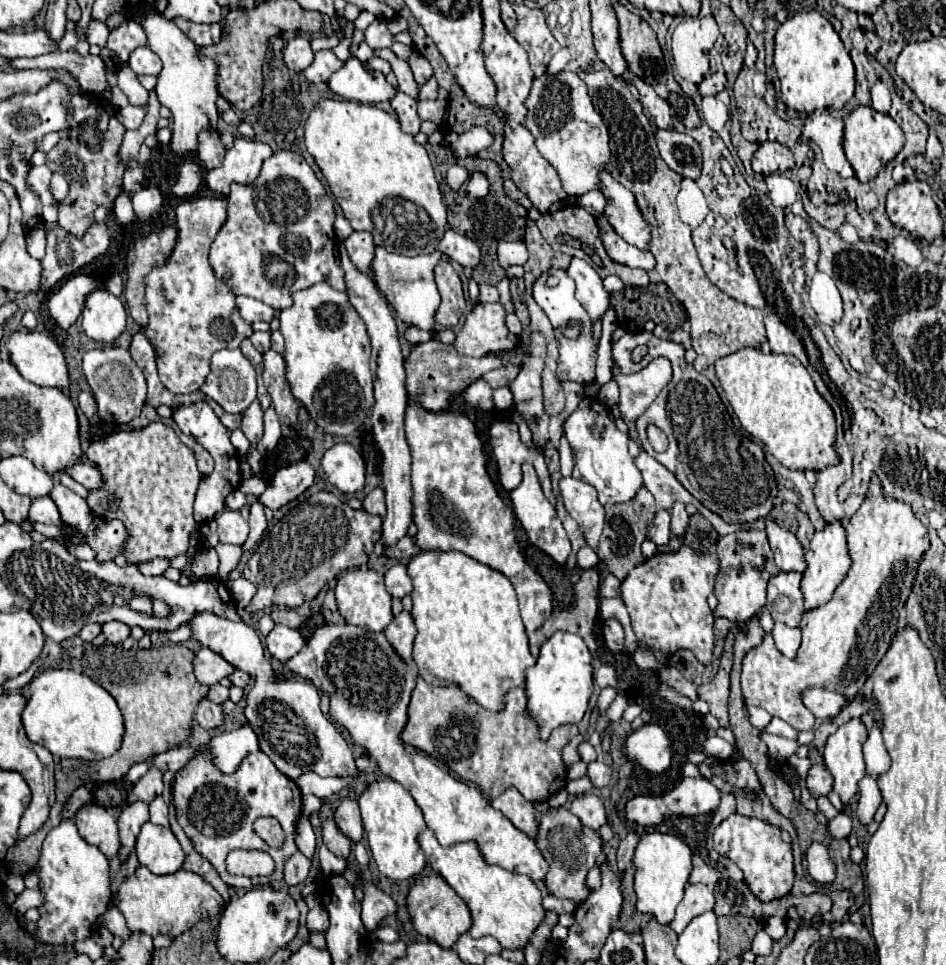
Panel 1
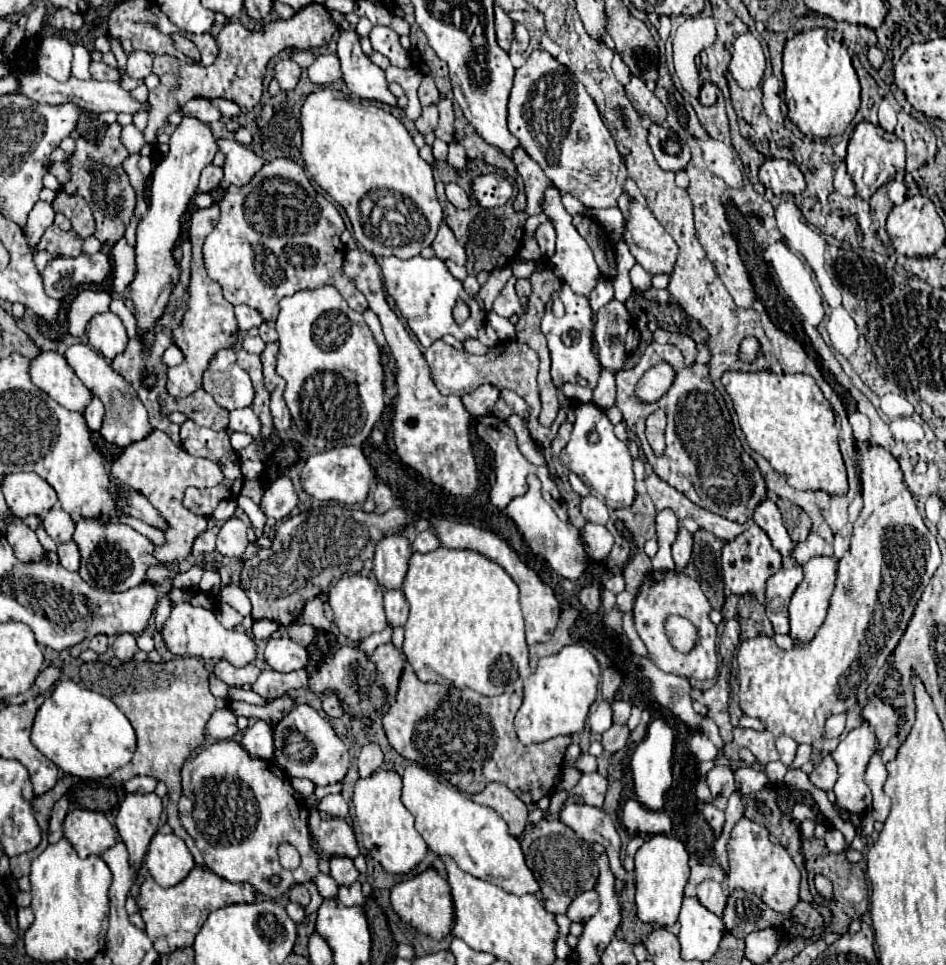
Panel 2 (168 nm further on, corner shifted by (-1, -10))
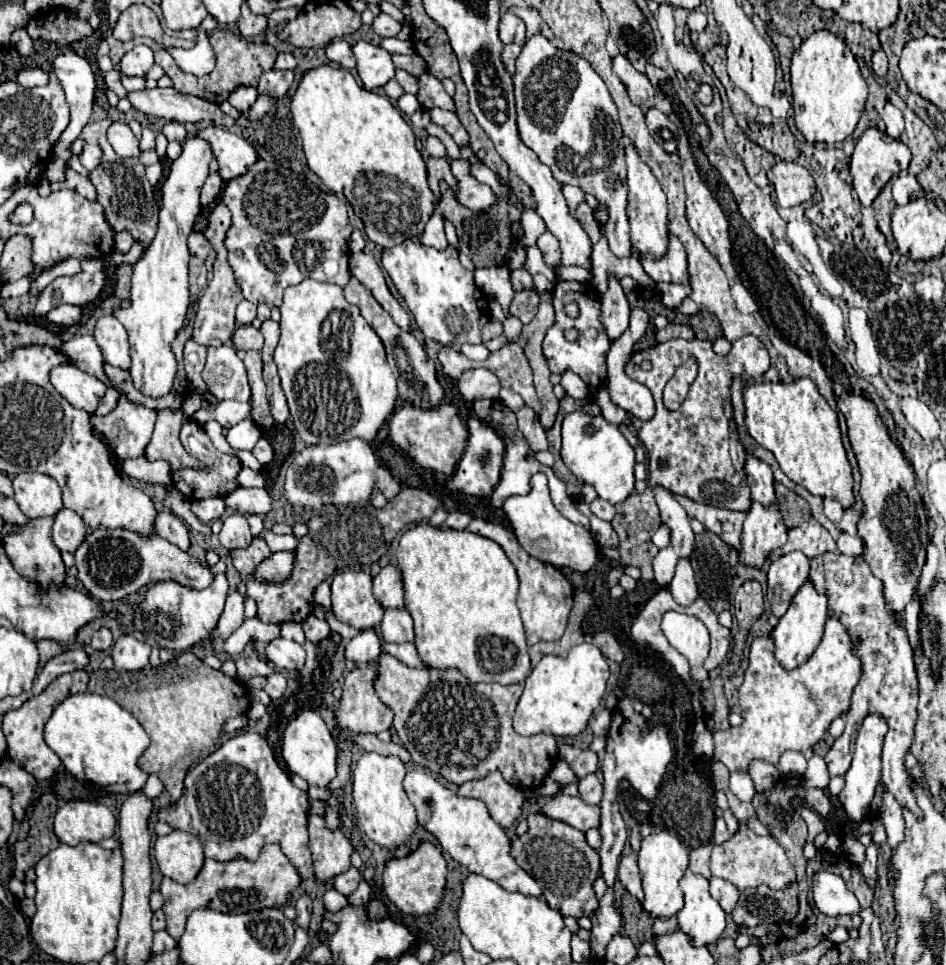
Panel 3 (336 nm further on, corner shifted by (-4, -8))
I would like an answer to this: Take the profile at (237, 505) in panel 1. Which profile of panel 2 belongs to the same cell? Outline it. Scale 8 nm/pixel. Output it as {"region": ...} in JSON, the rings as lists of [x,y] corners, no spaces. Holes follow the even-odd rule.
{"region":[[[222,500],[218,506],[216,506],[216,510],[212,512],[212,520],[216,520],[216,522],[226,522],[228,518],[232,518],[234,516],[234,510],[236,510],[236,502],[234,500]]]}

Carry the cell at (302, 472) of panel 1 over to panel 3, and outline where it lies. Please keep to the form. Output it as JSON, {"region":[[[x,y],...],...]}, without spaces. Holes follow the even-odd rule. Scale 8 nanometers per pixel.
{"region":[[[237,488],[229,492],[225,498],[225,506],[231,512],[241,514],[259,514],[265,516],[275,508],[275,498],[265,488]]]}

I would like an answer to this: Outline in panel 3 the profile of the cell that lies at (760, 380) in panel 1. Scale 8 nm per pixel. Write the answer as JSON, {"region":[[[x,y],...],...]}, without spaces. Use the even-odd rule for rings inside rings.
{"region":[[[809,378],[795,380],[791,384],[785,382],[761,382],[761,384],[749,384],[743,390],[745,400],[745,426],[749,436],[763,448],[775,454],[781,470],[797,484],[805,486],[813,496],[821,498],[835,498],[843,504],[843,508],[849,508],[853,498],[853,478],[851,478],[851,466],[845,456],[845,448],[841,442],[837,412],[827,404],[827,400],[817,392],[817,386]]]}

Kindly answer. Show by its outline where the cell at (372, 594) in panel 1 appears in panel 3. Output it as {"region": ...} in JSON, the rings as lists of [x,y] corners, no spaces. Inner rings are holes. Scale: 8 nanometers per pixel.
{"region":[[[349,570],[337,574],[331,584],[335,618],[357,630],[379,628],[385,610],[377,604],[371,588],[373,582],[367,572]]]}

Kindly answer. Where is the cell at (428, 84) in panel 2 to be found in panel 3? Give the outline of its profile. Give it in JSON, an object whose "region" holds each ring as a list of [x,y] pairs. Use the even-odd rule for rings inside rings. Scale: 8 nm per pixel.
{"region":[[[425,72],[419,76],[419,92],[417,100],[423,108],[443,108],[443,110],[455,110],[453,98],[445,92],[441,80],[437,80],[433,74]]]}

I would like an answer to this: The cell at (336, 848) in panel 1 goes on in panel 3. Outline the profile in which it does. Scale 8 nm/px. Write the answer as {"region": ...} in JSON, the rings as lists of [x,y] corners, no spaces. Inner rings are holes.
{"region":[[[351,866],[351,868],[345,870],[341,876],[335,876],[335,878],[333,878],[333,888],[339,890],[343,896],[349,896],[349,894],[357,888],[359,880],[361,880],[359,870]]]}

